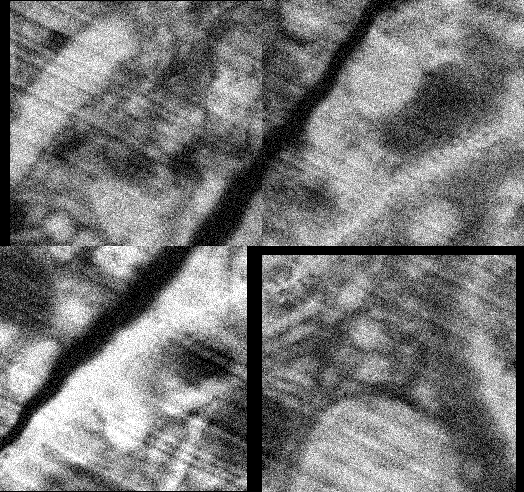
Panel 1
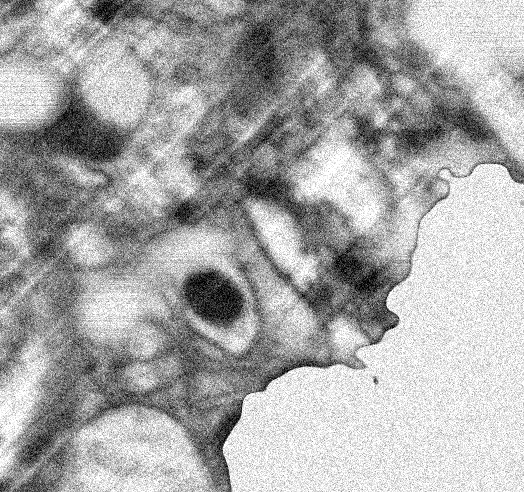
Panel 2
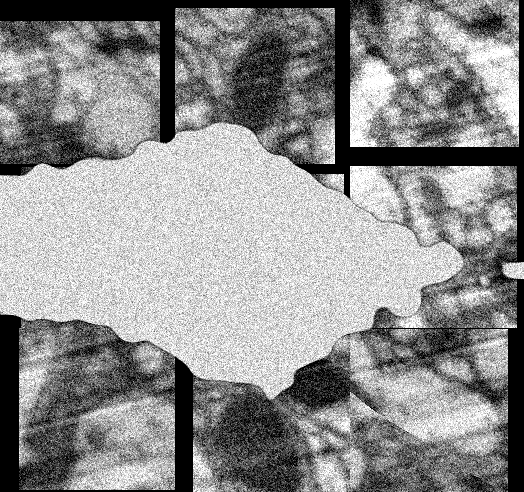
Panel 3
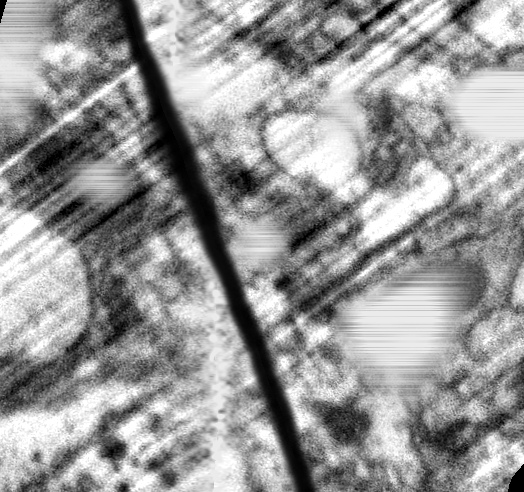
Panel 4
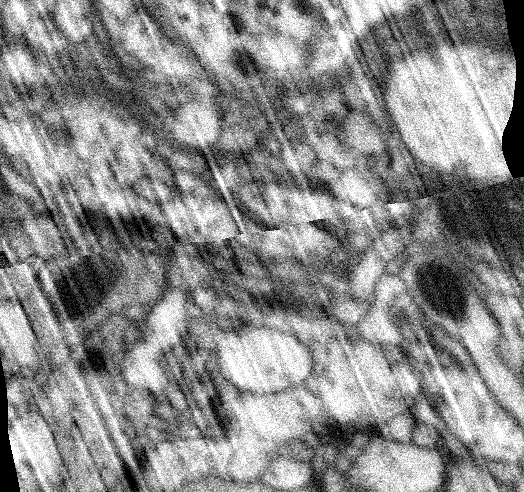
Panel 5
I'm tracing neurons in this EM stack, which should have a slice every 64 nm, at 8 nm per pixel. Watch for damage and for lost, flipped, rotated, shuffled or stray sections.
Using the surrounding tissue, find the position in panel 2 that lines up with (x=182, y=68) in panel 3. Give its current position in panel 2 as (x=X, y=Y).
(x=178, y=48)

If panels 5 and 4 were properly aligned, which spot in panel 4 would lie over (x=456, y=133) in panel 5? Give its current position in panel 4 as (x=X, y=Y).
(x=35, y=262)

